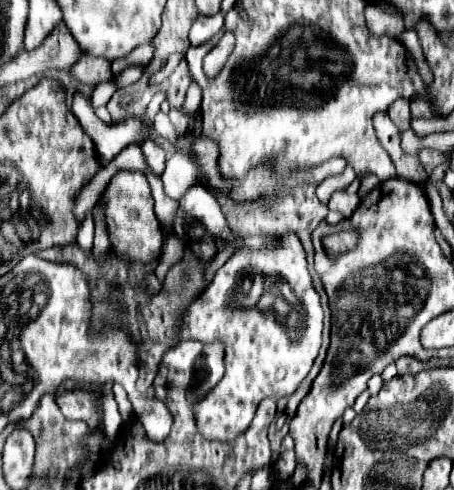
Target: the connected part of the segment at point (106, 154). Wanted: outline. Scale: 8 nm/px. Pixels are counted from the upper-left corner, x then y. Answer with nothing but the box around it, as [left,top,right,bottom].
[71,91,149,165]

